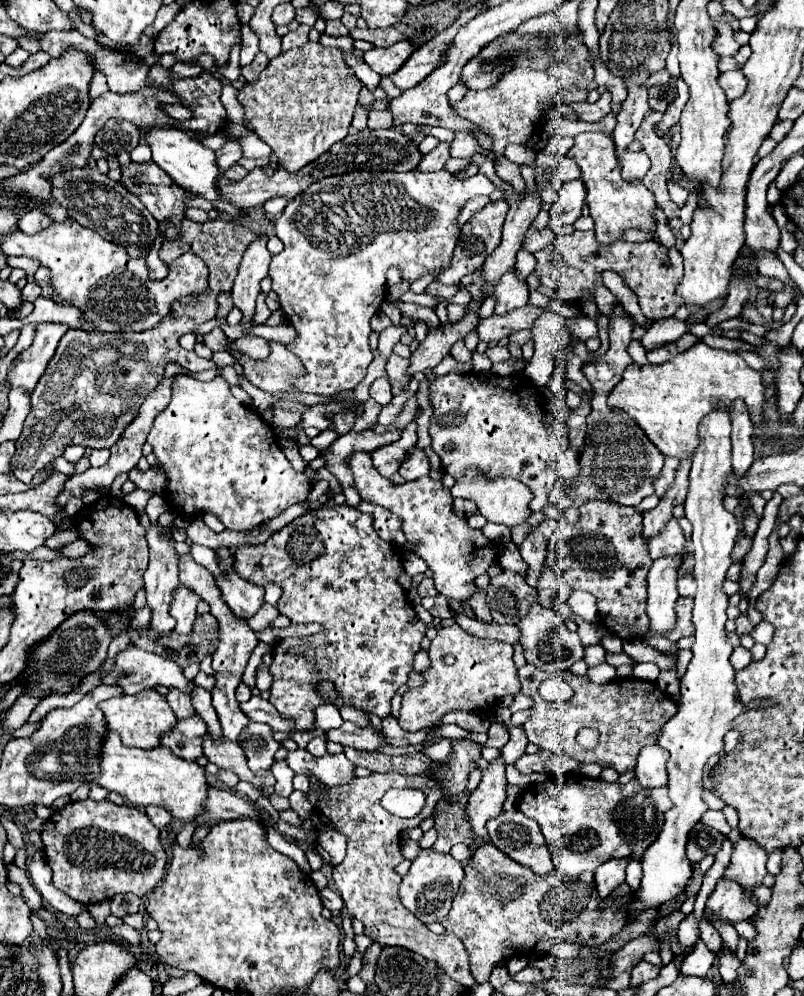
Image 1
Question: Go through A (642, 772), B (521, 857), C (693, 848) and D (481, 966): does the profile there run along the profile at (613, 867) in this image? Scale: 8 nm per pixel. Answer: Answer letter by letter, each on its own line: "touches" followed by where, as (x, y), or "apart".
A: apart
B: apart
C: apart
D: touches (595, 887)

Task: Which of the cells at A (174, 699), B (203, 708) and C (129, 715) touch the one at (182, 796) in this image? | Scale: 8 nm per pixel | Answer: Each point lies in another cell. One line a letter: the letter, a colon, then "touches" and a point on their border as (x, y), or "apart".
A: apart
B: apart
C: touches (131, 746)

